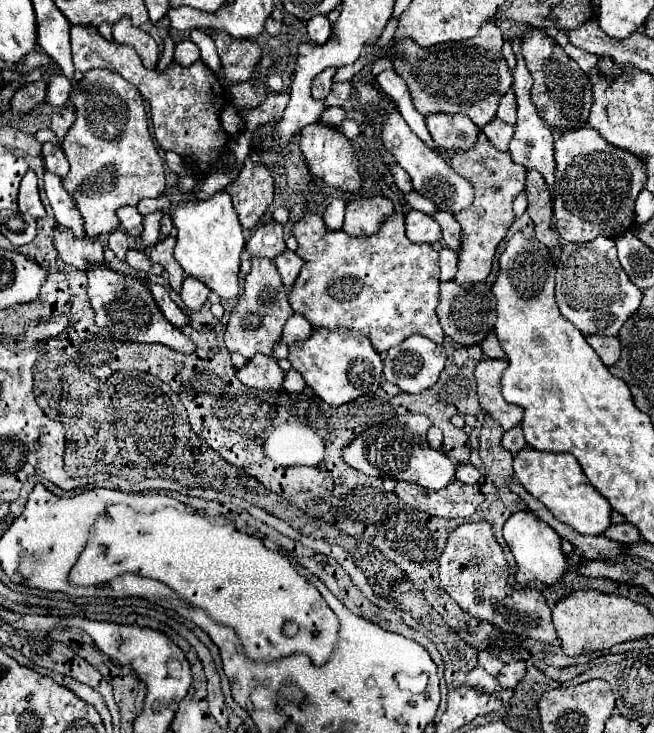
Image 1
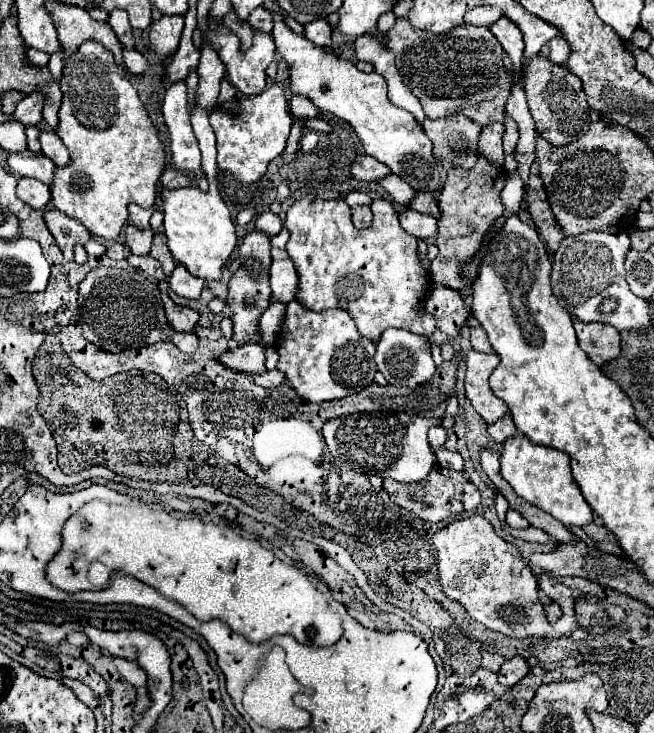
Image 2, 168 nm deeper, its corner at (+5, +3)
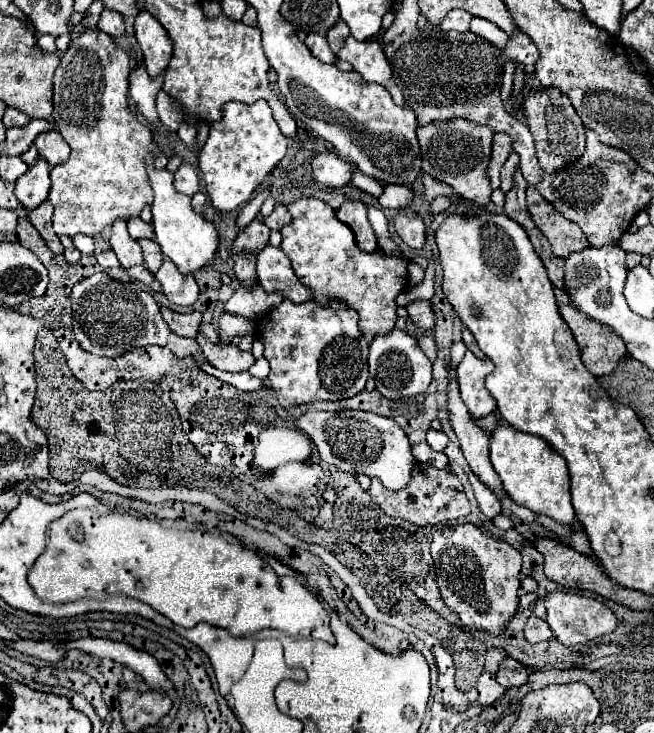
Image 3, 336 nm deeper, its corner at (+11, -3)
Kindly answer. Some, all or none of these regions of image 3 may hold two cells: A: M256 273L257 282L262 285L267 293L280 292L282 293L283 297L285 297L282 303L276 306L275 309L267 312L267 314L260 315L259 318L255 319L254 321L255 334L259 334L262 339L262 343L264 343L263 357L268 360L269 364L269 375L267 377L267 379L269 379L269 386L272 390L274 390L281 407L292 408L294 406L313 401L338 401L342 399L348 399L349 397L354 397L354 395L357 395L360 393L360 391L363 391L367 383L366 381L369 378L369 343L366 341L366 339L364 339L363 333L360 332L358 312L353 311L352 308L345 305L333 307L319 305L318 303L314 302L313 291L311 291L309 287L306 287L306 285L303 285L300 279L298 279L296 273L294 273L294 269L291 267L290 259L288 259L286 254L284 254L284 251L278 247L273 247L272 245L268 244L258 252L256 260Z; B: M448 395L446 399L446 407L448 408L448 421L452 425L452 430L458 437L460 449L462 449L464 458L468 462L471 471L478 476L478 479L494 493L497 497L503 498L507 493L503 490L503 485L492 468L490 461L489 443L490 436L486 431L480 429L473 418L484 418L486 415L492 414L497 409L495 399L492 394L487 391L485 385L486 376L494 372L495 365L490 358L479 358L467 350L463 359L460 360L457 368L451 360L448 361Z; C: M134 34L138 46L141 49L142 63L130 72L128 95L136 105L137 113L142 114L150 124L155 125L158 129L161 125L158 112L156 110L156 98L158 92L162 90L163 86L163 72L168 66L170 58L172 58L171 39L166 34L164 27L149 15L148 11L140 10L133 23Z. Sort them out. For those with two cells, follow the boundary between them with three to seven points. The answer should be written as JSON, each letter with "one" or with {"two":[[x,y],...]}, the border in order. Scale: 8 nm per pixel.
{"A":{"two":[[284,298],[289,298],[294,302],[312,300]]},"B":{"two":[[456,368],[456,378],[461,400],[473,417]]},"C":{"two":[[141,63],[153,79],[162,74]]}}

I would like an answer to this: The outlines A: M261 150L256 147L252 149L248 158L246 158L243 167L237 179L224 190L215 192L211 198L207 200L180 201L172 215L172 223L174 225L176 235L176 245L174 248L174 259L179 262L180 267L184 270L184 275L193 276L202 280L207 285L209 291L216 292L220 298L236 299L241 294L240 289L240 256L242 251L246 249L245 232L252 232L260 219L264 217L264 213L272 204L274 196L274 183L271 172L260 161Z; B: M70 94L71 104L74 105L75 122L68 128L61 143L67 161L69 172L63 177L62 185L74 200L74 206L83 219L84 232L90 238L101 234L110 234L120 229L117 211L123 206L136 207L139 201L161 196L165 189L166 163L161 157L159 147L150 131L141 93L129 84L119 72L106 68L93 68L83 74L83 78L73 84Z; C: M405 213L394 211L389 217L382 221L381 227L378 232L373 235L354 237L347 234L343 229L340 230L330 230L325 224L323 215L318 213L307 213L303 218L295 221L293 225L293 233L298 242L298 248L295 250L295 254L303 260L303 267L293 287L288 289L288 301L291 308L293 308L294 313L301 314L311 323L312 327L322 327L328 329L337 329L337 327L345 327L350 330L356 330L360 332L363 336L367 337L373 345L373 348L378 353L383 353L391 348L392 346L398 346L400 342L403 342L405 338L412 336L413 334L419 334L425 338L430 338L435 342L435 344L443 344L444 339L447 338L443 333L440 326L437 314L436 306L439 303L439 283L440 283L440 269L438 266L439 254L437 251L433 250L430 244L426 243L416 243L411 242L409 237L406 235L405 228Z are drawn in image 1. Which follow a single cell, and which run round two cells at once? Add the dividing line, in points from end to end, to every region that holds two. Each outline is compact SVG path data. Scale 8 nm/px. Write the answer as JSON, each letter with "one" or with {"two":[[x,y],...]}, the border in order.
{"A":{"two":[[225,189],[231,198],[231,203],[240,225],[245,231]]},"B":"one","C":"one"}

